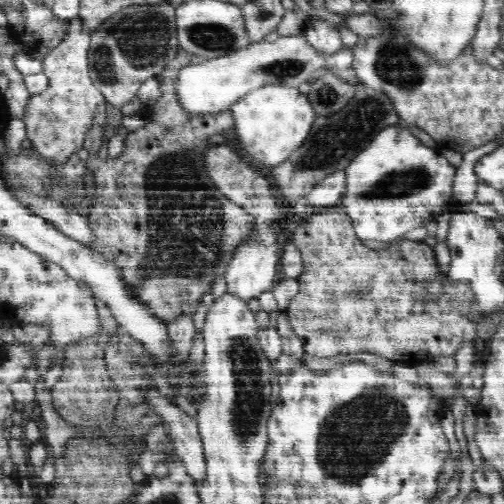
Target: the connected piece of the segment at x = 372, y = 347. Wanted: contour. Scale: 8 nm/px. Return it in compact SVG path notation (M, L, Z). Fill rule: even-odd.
M341 206L328 212L316 211L300 220L294 230L293 242L300 251L303 269L297 278L300 291L292 298L285 313L296 336L303 340L306 355L330 358L338 354L371 352L382 358L400 360L408 366L418 366L434 356L454 356L462 344L474 341L477 326L459 316L458 312L453 312L447 302L448 298L472 300L470 285L461 282L460 289L450 289L447 277L440 277L434 249L424 241L400 239L393 243L393 248L372 250L356 236L352 221ZM434 280L441 280L442 286L447 288L444 297L443 290L440 290L440 296L432 300L428 288ZM419 299L426 306L421 314L416 315L412 308Z

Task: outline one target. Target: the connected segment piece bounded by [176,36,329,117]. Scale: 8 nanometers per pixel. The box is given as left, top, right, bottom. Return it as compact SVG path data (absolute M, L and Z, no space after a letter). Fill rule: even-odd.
M302 36L277 37L274 41L261 41L241 50L222 55L222 58L190 64L180 68L176 92L183 110L189 116L206 116L224 112L251 92L268 85L285 85L298 89L310 76L324 68L329 56L320 57Z

